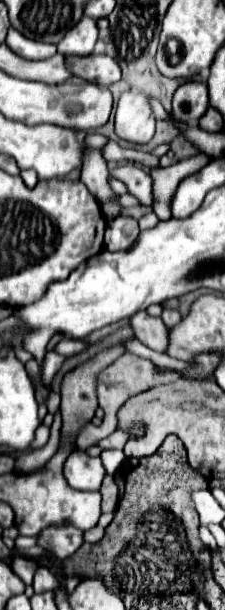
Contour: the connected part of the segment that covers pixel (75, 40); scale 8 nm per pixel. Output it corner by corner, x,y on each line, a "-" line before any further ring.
82,17
74,29
66,33
66,37
58,43
58,53
74,53
74,55
86,55
94,49
94,43
98,39
98,27
96,21
90,17

